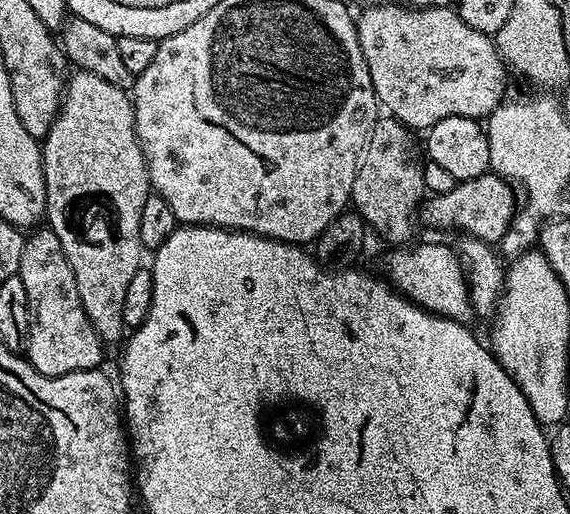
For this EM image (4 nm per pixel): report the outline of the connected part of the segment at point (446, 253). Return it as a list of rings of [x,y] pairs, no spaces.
[[[417,244],[397,246],[385,260],[385,272],[388,283],[392,284],[405,299],[412,304],[420,304],[426,312],[432,312],[435,316],[446,316],[448,320],[454,320],[460,324],[468,325],[469,319],[474,319],[473,303],[469,297],[469,284],[465,280],[465,271],[461,269],[461,258],[452,247],[445,244]]]

